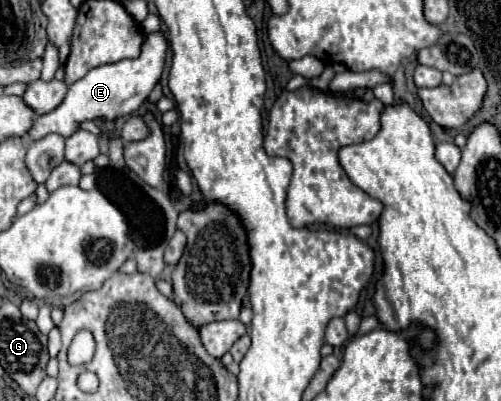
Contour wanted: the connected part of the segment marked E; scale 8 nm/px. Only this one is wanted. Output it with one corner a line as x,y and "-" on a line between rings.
147,33
141,55
137,59
125,59
119,63
91,69
83,79
69,85
69,91
57,109
33,119
27,137
39,141
49,133
61,133
67,139
81,129
83,121
95,121
95,119
115,121
137,111
153,91
155,83
161,79
163,65
165,65
165,51
167,51
167,43
163,39
163,33

